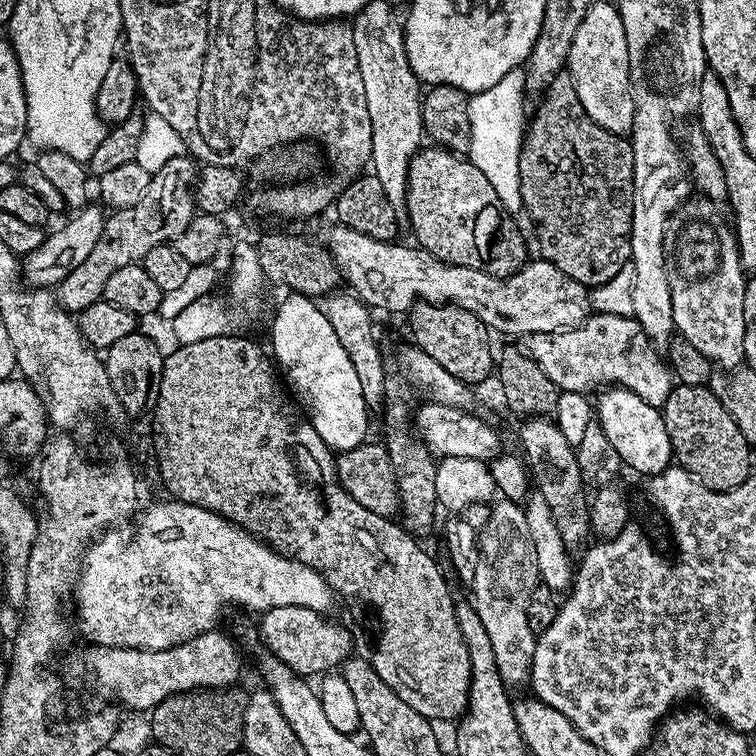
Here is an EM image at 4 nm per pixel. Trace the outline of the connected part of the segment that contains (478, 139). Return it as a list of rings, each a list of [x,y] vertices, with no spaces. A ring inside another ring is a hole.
[[[517,66],[502,78],[502,82],[494,82],[490,90],[475,93],[468,101],[470,114],[470,146],[466,153],[482,174],[494,186],[494,194],[498,194],[500,204],[507,212],[519,213],[522,208],[520,193],[520,147],[524,144],[526,131],[526,112],[524,116],[524,86],[523,67]]]

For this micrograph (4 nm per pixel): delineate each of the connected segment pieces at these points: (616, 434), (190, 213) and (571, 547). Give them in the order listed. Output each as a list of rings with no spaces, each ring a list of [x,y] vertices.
[[[612,386],[603,393],[600,401],[595,401],[594,416],[600,421],[606,438],[620,452],[621,461],[632,468],[637,468],[644,478],[651,478],[664,472],[670,464],[670,449],[666,426],[659,411],[644,404],[642,398],[631,395],[626,388]]]
[[[191,155],[171,159],[162,169],[152,173],[150,186],[140,201],[134,202],[134,206],[115,209],[105,219],[104,233],[94,250],[90,250],[90,255],[79,266],[74,266],[60,284],[55,285],[56,302],[65,312],[79,314],[86,310],[86,306],[94,306],[94,302],[104,298],[106,281],[114,270],[143,262],[154,246],[176,240],[178,234],[190,226],[198,212],[193,192],[197,171],[197,161]]]
[[[534,416],[525,419],[521,424],[524,424],[520,428],[520,444],[524,447],[522,460],[534,481],[535,491],[542,498],[546,498],[546,506],[550,506],[554,514],[558,534],[562,534],[562,542],[568,547],[569,553],[579,553],[580,543],[590,536],[590,500],[587,495],[584,497],[586,485],[582,482],[582,474],[578,470],[576,449],[566,440],[555,419]]]

